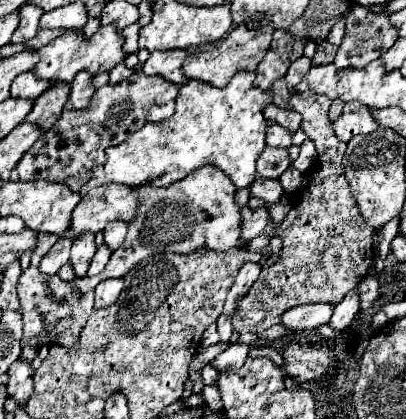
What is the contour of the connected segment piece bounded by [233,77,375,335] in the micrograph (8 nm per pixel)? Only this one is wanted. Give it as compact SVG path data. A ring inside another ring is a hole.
M279 77L273 87L273 103L293 109L301 115L301 129L317 147L317 163L311 171L303 173L303 183L295 191L295 203L287 217L277 227L269 219L263 235L281 237L283 247L275 265L261 269L259 279L251 285L249 293L239 301L233 313L233 329L237 333L263 333L281 323L285 311L307 303L333 303L337 305L357 283L367 277L373 265L373 235L375 229L365 225L353 201L345 173L341 171L341 157L347 143L339 141L327 117L323 95L315 93L289 93L285 77Z

